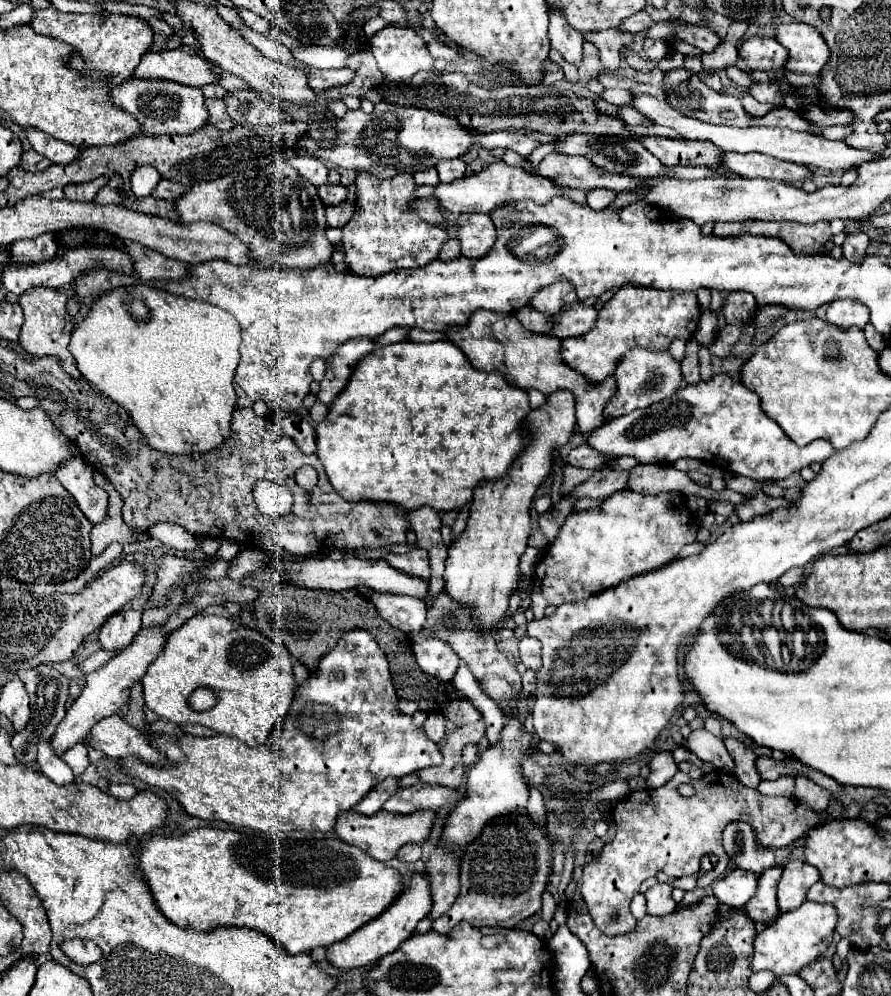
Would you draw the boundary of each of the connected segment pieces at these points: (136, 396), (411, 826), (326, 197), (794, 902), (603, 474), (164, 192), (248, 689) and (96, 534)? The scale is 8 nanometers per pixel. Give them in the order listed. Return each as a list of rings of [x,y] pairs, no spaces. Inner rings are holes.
[[[133,285],[133,287],[119,287],[119,291],[109,291],[109,295],[103,295],[101,299],[97,299],[97,303],[91,307],[89,315],[83,319],[83,323],[75,327],[71,341],[69,341],[69,351],[77,363],[77,369],[81,371],[81,377],[93,387],[93,391],[97,391],[101,397],[107,397],[113,403],[121,405],[129,413],[133,425],[139,429],[147,447],[169,453],[169,455],[193,455],[193,453],[215,451],[231,435],[231,415],[237,407],[233,377],[235,377],[235,369],[239,365],[239,343],[241,343],[239,323],[225,309],[209,305],[207,301],[193,301],[187,297],[171,295],[167,291],[161,291],[161,289],[155,289],[149,285]]]
[[[383,809],[379,813],[375,813],[375,815],[361,815],[357,811],[343,811],[337,817],[337,823],[335,823],[335,835],[341,841],[367,851],[377,861],[389,861],[389,859],[393,859],[397,855],[397,851],[403,845],[407,845],[407,843],[423,843],[431,833],[433,821],[435,821],[433,811],[415,811],[411,815],[397,815],[397,813],[383,811]]]
[[[321,185],[319,187],[319,197],[323,201],[325,207],[331,207],[331,205],[339,205],[345,201],[345,195],[347,195],[347,189],[343,185]]]
[[[789,861],[783,867],[783,877],[777,885],[777,901],[779,901],[779,909],[783,913],[787,913],[789,909],[799,907],[805,901],[807,889],[817,883],[821,879],[819,871],[805,863],[805,861]]]
[[[619,469],[595,471],[587,483],[579,485],[573,491],[573,495],[577,495],[577,497],[587,495],[593,499],[605,499],[617,491],[627,489],[627,481],[629,481],[629,471],[619,471]]]
[[[161,179],[157,183],[157,187],[153,189],[153,197],[155,199],[167,199],[167,201],[175,201],[179,195],[185,193],[185,187],[181,187],[179,183],[175,181],[169,181],[169,179]]]
[[[199,613],[167,635],[163,651],[147,667],[147,673],[141,679],[145,705],[161,719],[167,719],[171,723],[199,723],[217,733],[235,737],[249,747],[255,747],[265,743],[265,739],[269,739],[273,731],[273,725],[287,715],[287,709],[297,689],[291,665],[293,665],[291,653],[285,647],[273,643],[271,639],[259,635],[257,631],[237,625],[235,621],[225,617]],[[197,687],[209,687],[217,691],[217,703],[213,709],[193,711],[189,707],[187,699]]]
[[[95,471],[95,483],[109,493],[109,511],[107,511],[105,521],[97,523],[91,531],[91,553],[99,555],[111,543],[123,543],[123,545],[137,543],[135,535],[131,533],[131,529],[121,519],[123,501],[119,497],[119,493],[113,489],[113,485],[99,471]]]

